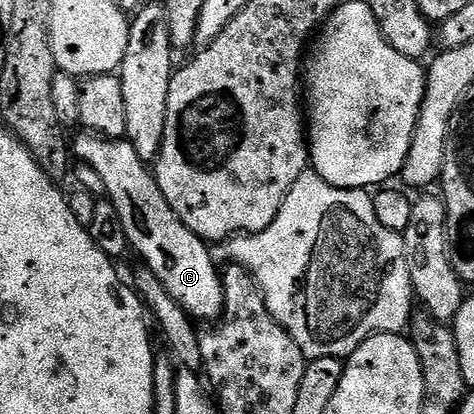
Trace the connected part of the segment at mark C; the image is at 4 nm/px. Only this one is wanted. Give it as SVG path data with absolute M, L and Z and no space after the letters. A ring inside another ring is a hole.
M89 131L79 132L79 137L72 141L72 153L75 158L81 164L92 167L92 171L96 171L100 175L101 181L104 183L106 188L106 197L116 207L116 211L120 211L120 223L124 223L124 231L126 232L126 239L131 250L134 249L142 256L141 264L145 268L152 271L152 275L156 275L156 279L160 279L160 283L164 283L164 291L168 291L168 295L172 295L172 299L176 299L176 303L180 303L180 307L187 315L190 316L195 322L201 323L201 321L210 321L206 323L214 323L221 318L222 308L224 307L224 291L222 290L222 273L220 272L219 266L216 264L214 254L211 246L207 242L203 241L202 238L197 237L194 232L181 219L176 215L176 211L172 211L172 207L168 207L168 199L164 199L164 191L160 191L158 186L158 180L154 178L151 166L147 162L140 159L140 155L136 155L136 147L132 147L132 143L125 139L111 139L109 137L100 137L96 133Z

